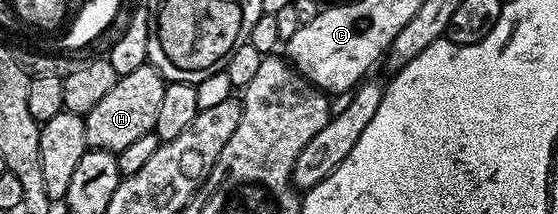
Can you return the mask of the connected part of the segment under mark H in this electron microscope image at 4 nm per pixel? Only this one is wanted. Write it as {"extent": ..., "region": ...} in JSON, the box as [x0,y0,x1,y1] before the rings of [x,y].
{"extent":[84,61,166,153],"region":[[[148,61],[132,73],[120,76],[115,89],[111,89],[111,93],[107,93],[107,97],[103,97],[103,101],[99,101],[99,105],[95,105],[91,113],[84,115],[86,144],[98,151],[116,153],[127,149],[127,145],[133,144],[137,138],[154,134],[153,126],[163,102],[166,82]]]}

